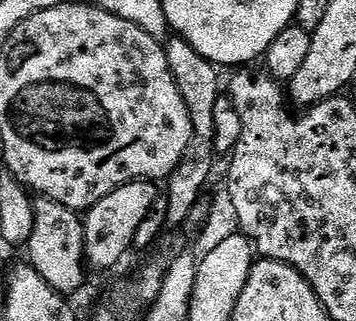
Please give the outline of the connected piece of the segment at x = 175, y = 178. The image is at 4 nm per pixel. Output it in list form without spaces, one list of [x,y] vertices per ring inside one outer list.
[[[170,36],[164,45],[168,68],[172,68],[172,80],[176,80],[176,88],[180,88],[180,96],[188,108],[188,120],[192,120],[192,140],[188,140],[188,148],[184,148],[180,164],[176,164],[176,168],[164,182],[164,197],[168,204],[166,224],[172,231],[190,222],[192,208],[203,199],[202,189],[209,184],[210,177],[214,174],[216,124],[213,119],[216,113],[216,100],[223,93],[224,82],[223,79],[222,82],[218,79],[219,67],[204,56],[200,56],[200,52],[196,52],[196,48],[188,44],[188,40]]]

